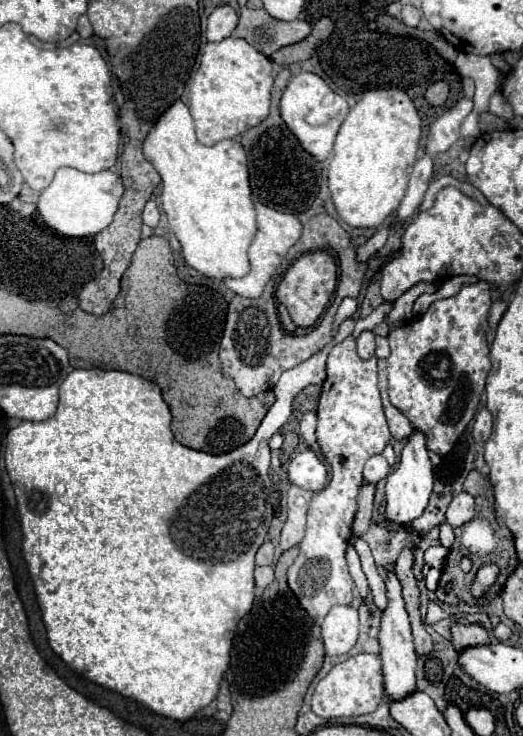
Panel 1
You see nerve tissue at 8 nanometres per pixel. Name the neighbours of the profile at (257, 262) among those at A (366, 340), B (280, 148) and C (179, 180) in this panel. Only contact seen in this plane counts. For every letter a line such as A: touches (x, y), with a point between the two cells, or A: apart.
A: apart
B: touches (272, 207)
C: touches (248, 247)

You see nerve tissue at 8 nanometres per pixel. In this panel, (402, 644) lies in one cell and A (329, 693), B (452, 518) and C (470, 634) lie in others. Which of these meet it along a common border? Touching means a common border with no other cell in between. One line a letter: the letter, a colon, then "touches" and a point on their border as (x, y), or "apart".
A: touches (382, 674)
B: apart
C: apart

